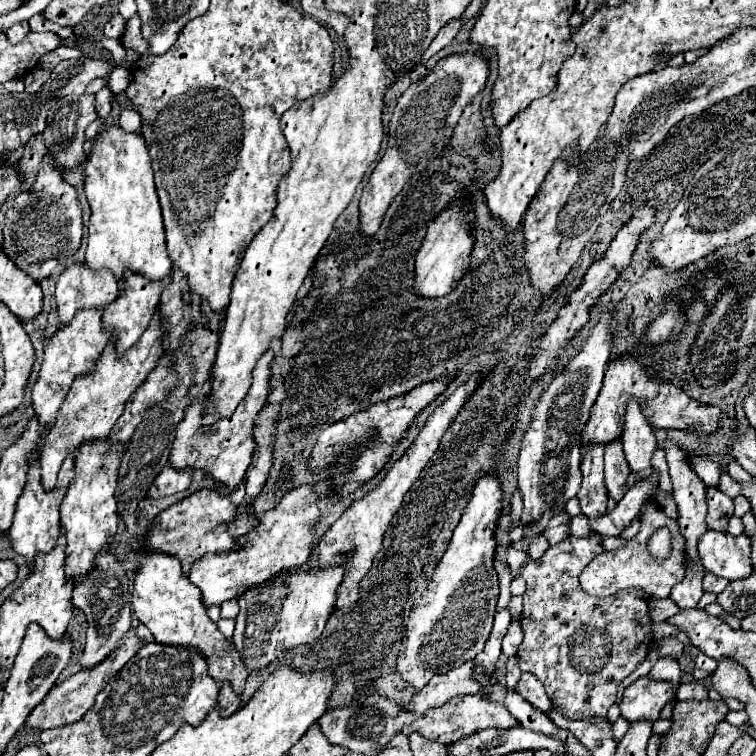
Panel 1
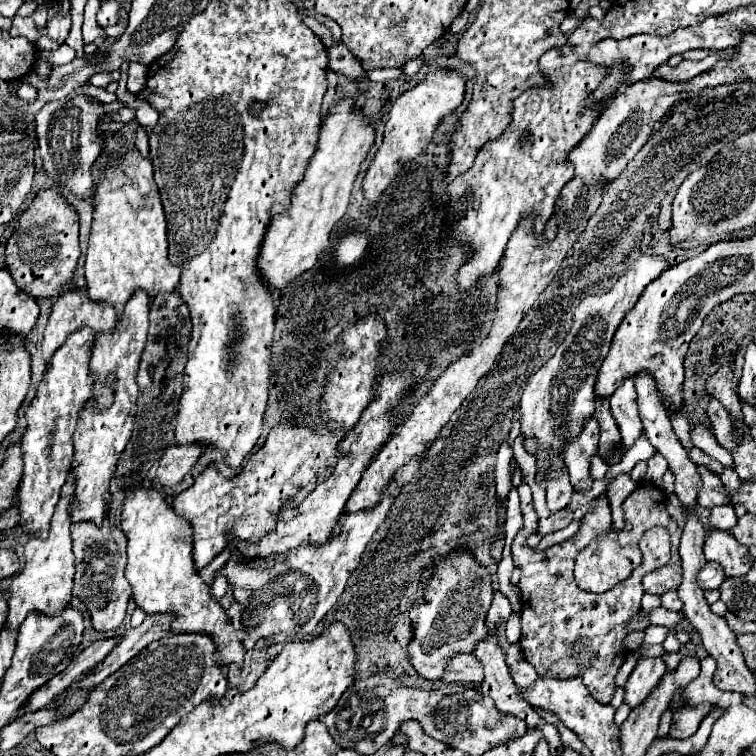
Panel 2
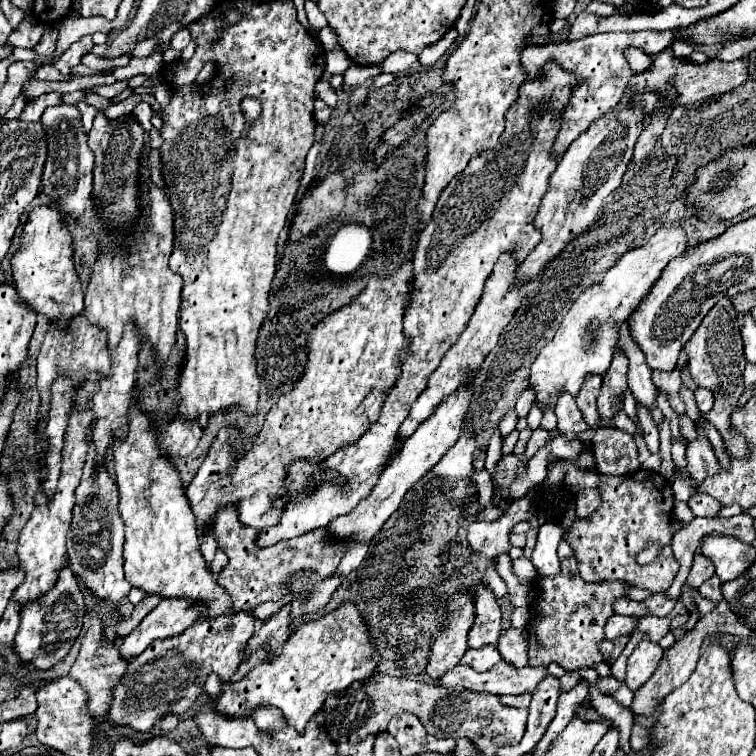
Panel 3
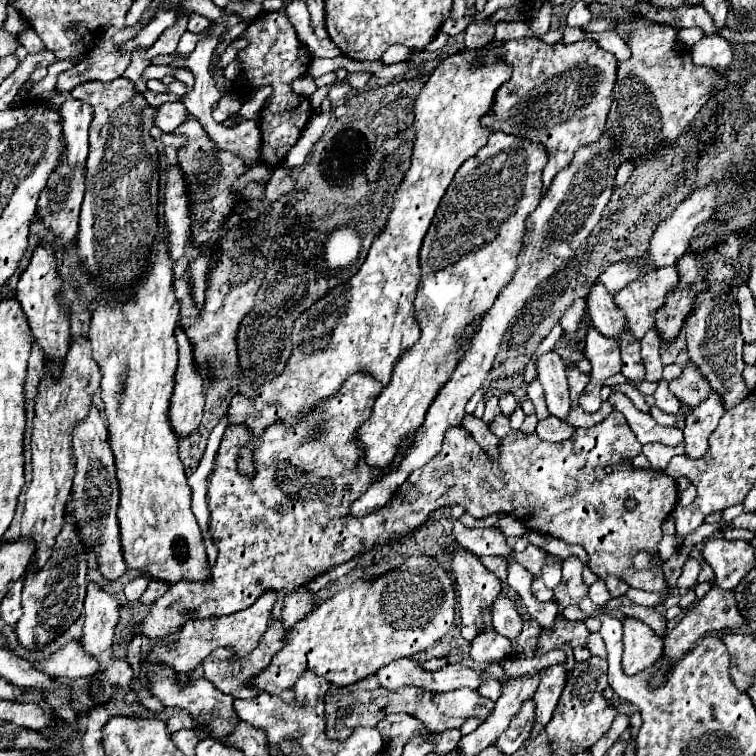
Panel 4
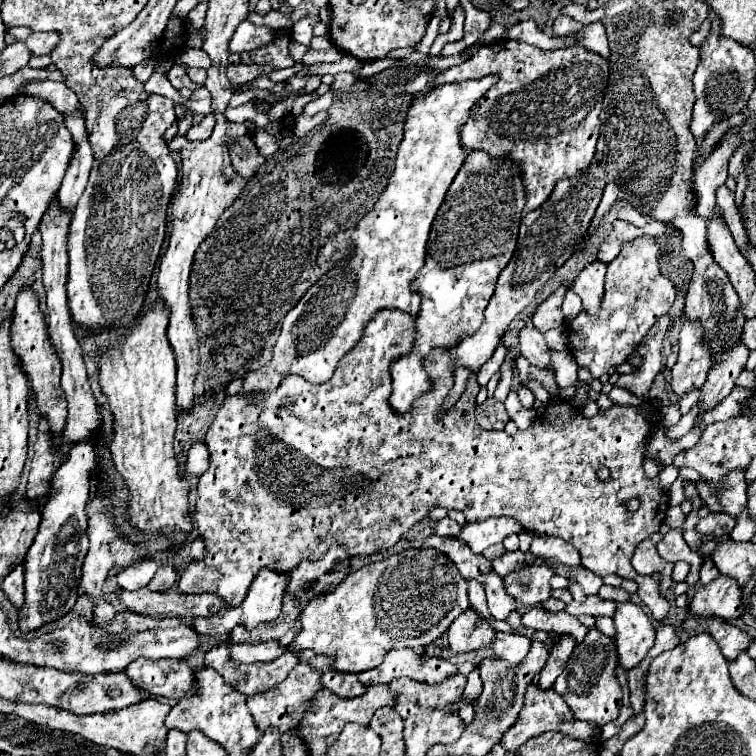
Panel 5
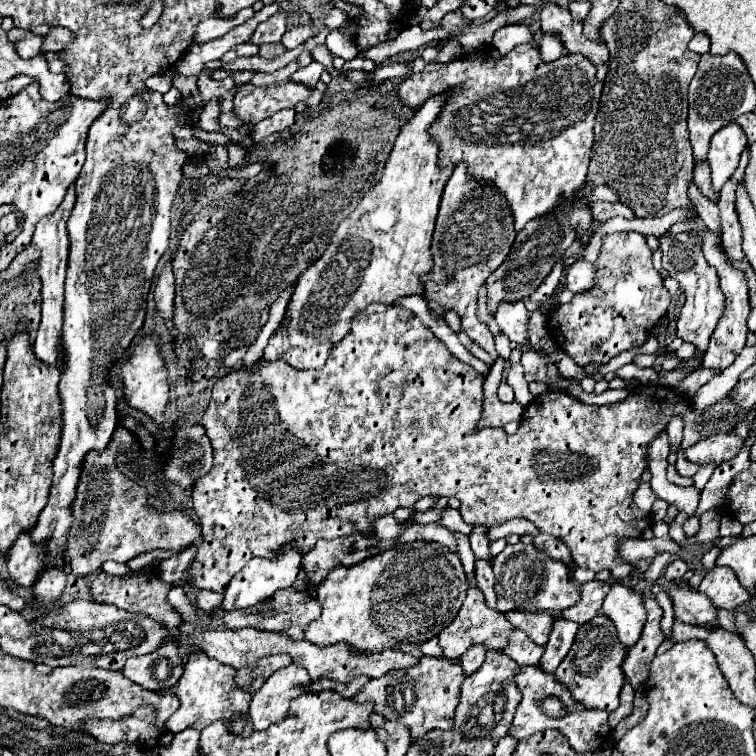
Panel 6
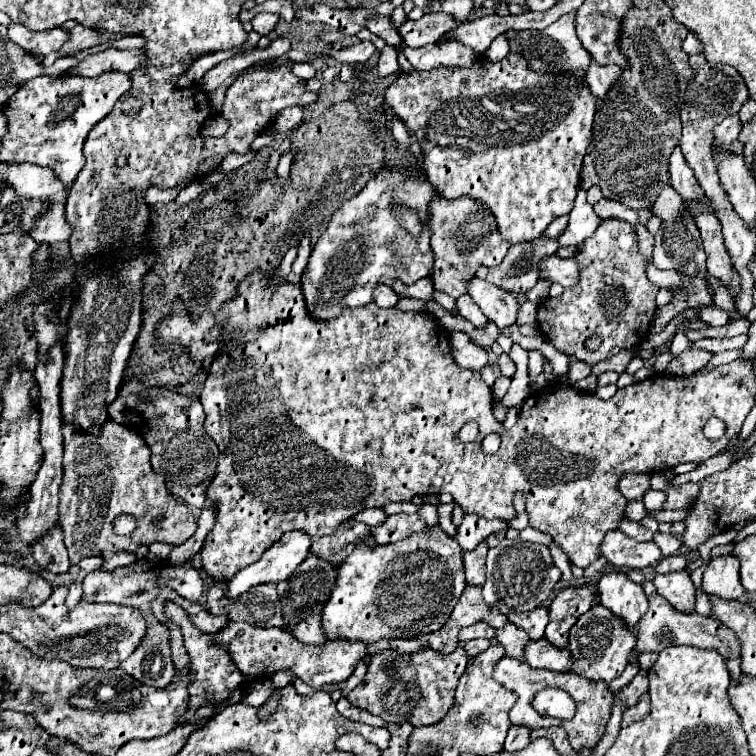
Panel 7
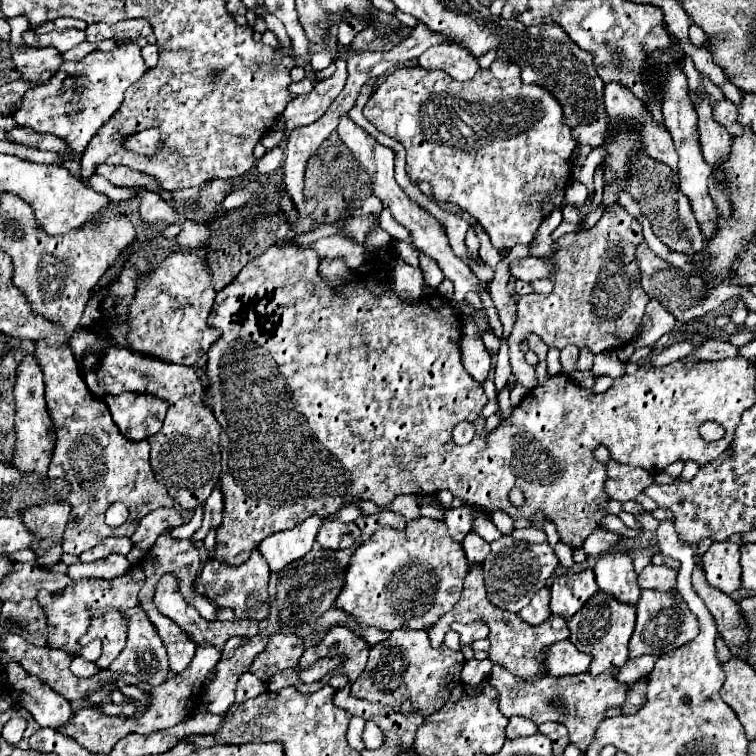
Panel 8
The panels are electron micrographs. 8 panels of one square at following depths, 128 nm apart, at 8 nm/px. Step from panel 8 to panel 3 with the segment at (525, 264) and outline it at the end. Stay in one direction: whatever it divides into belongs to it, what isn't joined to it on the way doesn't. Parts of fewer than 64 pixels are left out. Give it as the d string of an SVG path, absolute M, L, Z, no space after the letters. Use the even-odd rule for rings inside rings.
M624 320L618 328L618 348L624 352L624 356L628 358L628 388L632 390L636 402L648 406L652 410L652 416L656 420L656 424L660 424L662 420L662 412L658 408L654 408L654 398L656 398L656 386L650 378L650 366L646 364L646 358L640 350L640 346L634 342L632 334L630 334L630 326L628 320Z

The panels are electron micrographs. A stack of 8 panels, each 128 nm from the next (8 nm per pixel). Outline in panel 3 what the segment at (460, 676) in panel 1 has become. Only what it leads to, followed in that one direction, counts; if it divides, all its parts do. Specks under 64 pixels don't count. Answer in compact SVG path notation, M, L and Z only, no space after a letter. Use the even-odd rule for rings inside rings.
M482 646L482 648L470 648L466 654L464 654L464 658L460 660L460 664L468 664L468 666L472 666L474 670L478 670L478 672L484 672L484 670L488 670L488 668L492 668L494 664L498 664L502 660L502 656L500 656L500 652L498 652L498 648L496 646Z

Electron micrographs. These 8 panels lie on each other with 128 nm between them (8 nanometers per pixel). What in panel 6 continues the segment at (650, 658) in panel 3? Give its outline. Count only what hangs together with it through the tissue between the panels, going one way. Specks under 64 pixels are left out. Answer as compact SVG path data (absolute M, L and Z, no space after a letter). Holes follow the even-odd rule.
M614 582L600 612L614 622L618 630L618 638L626 648L636 644L646 622L642 592L632 590L630 586L624 586L620 582Z

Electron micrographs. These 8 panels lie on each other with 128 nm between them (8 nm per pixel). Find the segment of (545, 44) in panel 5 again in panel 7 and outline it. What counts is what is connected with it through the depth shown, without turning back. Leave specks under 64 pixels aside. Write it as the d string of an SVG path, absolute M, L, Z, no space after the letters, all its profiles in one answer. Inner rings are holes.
M500 34L498 38L492 40L492 44L490 44L490 48L484 52L484 56L486 56L490 62L498 62L498 60L502 60L502 58L508 54L508 50L510 50L508 40L506 40L506 36Z

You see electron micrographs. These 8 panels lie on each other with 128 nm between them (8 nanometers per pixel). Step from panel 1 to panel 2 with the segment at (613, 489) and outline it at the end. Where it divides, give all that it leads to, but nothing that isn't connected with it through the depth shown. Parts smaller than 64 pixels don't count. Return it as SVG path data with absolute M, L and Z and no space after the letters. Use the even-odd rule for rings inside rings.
M596 398L596 410L594 410L594 418L600 424L600 446L604 448L604 454L608 454L610 450L614 450L620 444L620 432L618 426L612 418L612 414L608 412L608 400L606 398Z

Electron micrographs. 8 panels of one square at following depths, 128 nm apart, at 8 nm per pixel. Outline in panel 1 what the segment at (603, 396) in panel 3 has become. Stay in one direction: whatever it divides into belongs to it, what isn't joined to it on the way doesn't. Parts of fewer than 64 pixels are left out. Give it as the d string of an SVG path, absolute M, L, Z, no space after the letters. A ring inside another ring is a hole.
M630 398L626 404L622 442L630 470L636 472L642 480L648 478L652 472L650 456L658 446L658 442L654 436L654 428L644 418L640 402L636 398Z

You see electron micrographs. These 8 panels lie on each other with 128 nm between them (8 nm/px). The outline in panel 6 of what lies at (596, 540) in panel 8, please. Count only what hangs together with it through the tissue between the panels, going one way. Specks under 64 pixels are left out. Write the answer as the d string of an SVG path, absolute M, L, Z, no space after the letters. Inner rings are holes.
M624 538L624 542L618 544L618 554L620 558L624 558L626 564L630 564L632 568L636 568L640 562L652 562L658 554L662 552L670 552L676 554L680 548L672 538L652 538L652 540L644 540L644 538Z

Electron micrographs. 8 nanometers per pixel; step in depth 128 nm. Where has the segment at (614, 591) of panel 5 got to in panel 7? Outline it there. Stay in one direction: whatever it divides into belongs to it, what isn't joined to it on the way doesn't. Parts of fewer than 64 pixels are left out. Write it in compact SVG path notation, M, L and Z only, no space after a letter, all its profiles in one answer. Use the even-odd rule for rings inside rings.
M554 542L550 544L550 552L552 552L552 558L554 558L554 564L562 572L562 578L564 580L570 580L572 578L572 572L570 572L570 560L568 560L568 556L562 550L558 550L558 546Z

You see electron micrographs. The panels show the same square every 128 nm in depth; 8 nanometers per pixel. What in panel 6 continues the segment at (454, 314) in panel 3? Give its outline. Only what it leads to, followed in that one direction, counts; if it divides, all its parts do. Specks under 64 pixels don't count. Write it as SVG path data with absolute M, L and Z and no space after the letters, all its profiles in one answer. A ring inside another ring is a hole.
M456 166L440 200L440 212L432 238L434 268L432 274L428 274L428 280L424 280L424 296L436 316L442 316L444 310L458 312L466 334L480 344L494 361L499 356L494 352L492 332L476 318L478 288L500 266L500 262L504 262L514 238L516 232L512 228L512 214L508 214L508 206L504 206L500 194L482 182L468 180L464 166Z

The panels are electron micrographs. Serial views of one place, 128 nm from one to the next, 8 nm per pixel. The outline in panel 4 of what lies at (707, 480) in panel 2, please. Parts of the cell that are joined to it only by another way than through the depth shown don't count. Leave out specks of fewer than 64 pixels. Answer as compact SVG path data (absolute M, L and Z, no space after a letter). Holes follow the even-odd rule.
M712 390L706 400L702 400L698 406L694 406L692 414L686 418L684 428L684 442L686 442L686 454L700 458L704 450L708 448L708 436L718 426L718 420L726 412L722 396Z

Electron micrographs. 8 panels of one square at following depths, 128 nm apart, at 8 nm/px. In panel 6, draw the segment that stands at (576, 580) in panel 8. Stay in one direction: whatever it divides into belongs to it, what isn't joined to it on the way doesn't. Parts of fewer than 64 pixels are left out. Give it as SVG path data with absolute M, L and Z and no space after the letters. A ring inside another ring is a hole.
M562 616L554 620L552 632L550 632L550 640L546 644L544 658L540 660L540 668L544 672L554 672L556 666L564 660L564 656L568 654L572 642L574 642L576 630L578 630L578 624L576 622L564 620Z

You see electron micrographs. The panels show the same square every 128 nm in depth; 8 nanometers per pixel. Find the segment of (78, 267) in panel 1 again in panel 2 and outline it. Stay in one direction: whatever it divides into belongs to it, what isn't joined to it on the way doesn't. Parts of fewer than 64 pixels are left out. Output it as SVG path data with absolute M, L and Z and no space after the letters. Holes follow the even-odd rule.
M66 290L66 294L62 294L54 306L52 306L52 314L50 320L46 324L44 330L44 342L42 342L42 358L46 362L46 366L50 364L50 358L54 356L54 352L66 342L66 338L82 328L90 328L94 336L104 334L104 332L112 332L116 326L116 312L110 306L92 306L92 302L88 302L88 294L84 294L82 290Z

